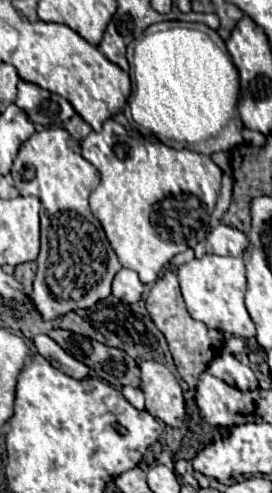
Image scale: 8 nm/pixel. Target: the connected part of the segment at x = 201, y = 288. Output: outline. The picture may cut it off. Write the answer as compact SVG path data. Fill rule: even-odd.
M206 254L204 258L194 258L192 262L186 262L184 266L180 266L178 280L180 280L180 288L182 288L184 302L188 306L188 312L194 320L200 320L208 328L216 328L230 336L252 338L256 334L254 322L244 306L246 276L244 276L242 258L216 256L216 254Z

